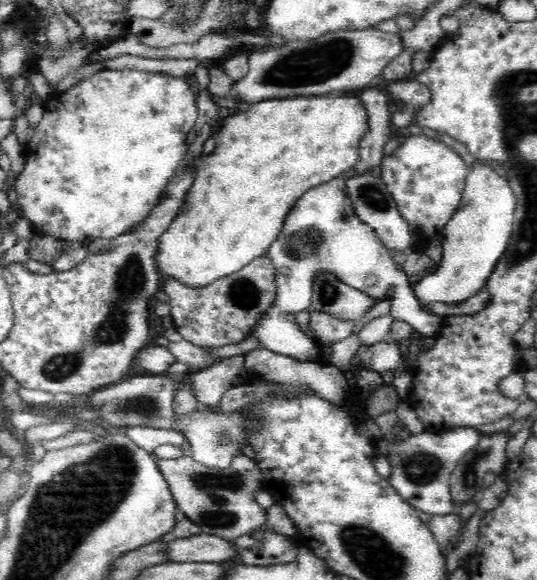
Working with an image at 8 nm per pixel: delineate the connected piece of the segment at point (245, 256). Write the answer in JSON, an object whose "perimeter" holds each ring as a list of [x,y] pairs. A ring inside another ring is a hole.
{"perimeter":[[[354,90],[333,91],[331,94],[325,96],[309,96],[303,98],[285,98],[285,100],[266,100],[245,107],[221,120],[223,126],[217,127],[217,148],[213,150],[211,156],[207,156],[199,168],[197,168],[197,176],[193,182],[193,188],[187,194],[187,202],[183,206],[183,210],[179,210],[179,216],[175,216],[175,222],[165,230],[159,237],[159,250],[155,254],[157,260],[157,269],[159,273],[163,274],[162,279],[167,280],[169,277],[181,281],[183,285],[193,288],[200,286],[207,286],[228,274],[233,274],[247,266],[255,258],[266,254],[270,244],[277,238],[280,230],[283,228],[285,217],[291,210],[291,207],[309,190],[310,188],[319,186],[333,178],[339,177],[350,168],[357,167],[358,160],[360,159],[359,144],[368,128],[368,114],[367,109],[363,108],[361,100],[355,96],[358,94]]]}

